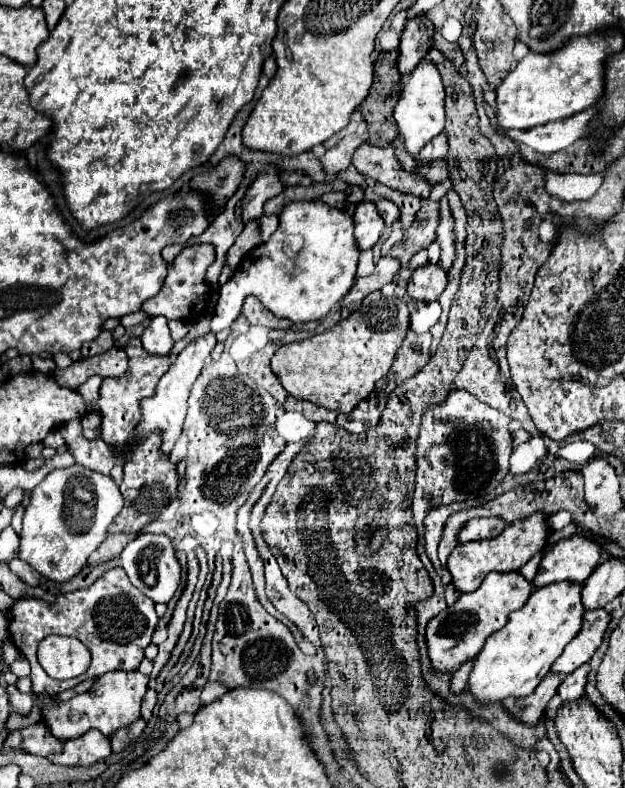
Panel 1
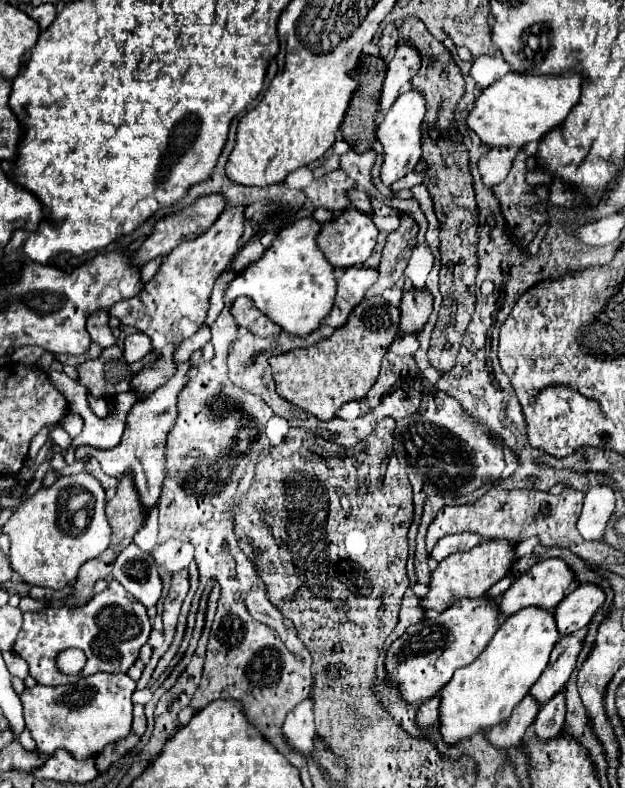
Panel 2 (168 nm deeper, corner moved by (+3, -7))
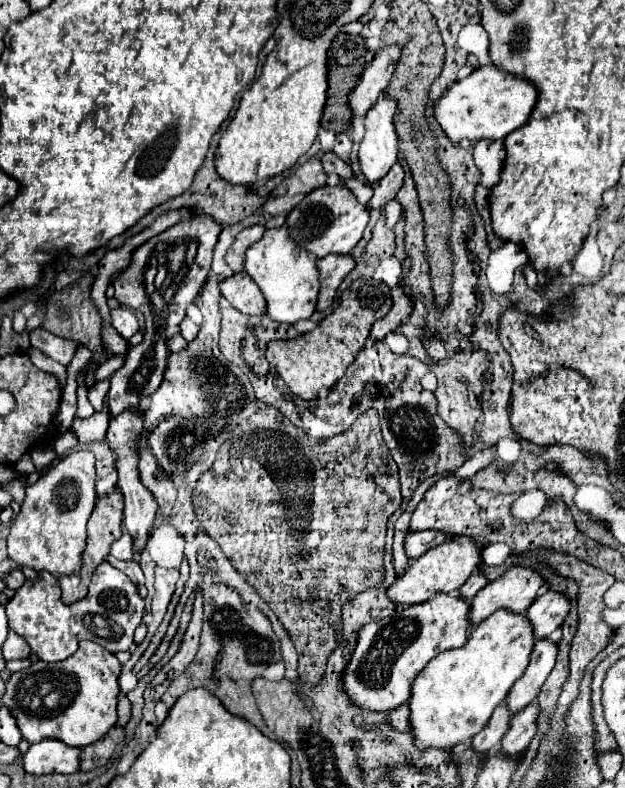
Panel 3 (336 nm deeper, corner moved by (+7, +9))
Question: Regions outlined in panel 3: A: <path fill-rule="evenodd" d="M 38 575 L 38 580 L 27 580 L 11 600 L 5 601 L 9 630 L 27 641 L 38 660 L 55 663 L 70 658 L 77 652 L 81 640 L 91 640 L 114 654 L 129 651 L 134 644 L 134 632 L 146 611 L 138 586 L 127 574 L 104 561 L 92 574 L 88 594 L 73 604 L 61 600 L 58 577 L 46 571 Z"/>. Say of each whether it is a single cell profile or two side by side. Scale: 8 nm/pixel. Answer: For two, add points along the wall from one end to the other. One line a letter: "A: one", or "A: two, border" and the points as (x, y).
A: one

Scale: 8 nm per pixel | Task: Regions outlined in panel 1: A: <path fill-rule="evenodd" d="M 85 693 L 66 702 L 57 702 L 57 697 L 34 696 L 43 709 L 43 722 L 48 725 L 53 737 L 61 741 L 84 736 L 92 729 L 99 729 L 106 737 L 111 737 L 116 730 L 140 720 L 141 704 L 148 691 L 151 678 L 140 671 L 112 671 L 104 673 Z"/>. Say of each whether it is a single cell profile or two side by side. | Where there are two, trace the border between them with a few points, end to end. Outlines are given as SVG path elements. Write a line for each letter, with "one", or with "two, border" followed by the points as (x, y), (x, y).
A: one

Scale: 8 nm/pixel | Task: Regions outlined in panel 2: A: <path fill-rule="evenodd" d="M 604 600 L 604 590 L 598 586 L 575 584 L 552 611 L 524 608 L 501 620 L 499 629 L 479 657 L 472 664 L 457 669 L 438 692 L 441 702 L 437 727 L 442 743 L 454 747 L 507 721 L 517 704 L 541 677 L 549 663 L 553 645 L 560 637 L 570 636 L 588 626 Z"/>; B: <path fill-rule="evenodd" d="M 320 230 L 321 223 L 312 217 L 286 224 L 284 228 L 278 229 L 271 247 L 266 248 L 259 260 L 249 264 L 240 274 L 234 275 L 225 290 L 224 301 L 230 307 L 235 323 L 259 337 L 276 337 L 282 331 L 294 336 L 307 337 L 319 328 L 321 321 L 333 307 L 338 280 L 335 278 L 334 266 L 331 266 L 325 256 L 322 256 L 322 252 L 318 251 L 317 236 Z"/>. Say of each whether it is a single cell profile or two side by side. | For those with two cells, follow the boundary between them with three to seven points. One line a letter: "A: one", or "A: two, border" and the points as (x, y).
A: two, border (552, 610), (553, 624), (560, 636)
B: two, border (229, 306), (239, 296), (245, 295), (282, 330)

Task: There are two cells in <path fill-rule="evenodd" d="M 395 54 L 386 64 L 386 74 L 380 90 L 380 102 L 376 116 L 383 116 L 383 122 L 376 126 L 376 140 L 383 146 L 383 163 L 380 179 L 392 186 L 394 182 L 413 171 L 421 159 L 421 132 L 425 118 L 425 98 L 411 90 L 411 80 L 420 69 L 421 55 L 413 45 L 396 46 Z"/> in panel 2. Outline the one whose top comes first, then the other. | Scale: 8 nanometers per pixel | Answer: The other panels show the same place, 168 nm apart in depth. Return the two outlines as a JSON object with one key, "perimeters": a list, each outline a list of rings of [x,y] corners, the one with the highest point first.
{"perimeters":[[[[403,44],[396,47],[393,58],[386,64],[376,116],[383,116],[399,95],[411,90],[411,80],[420,69],[421,55],[418,55],[413,45]]],[[[405,91],[398,96],[387,110],[383,122],[376,126],[376,140],[383,146],[383,163],[380,179],[383,184],[392,186],[394,182],[413,171],[421,159],[421,132],[425,118],[425,98],[416,91]]]]}

